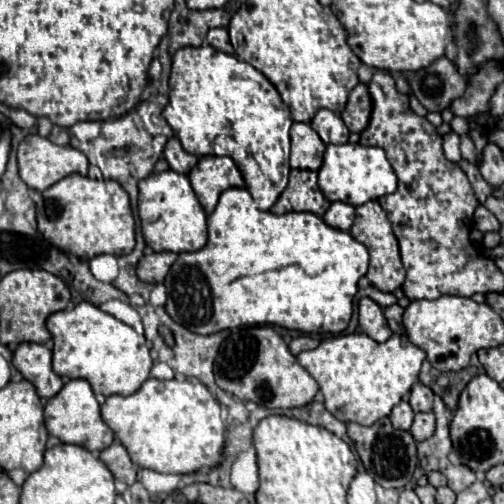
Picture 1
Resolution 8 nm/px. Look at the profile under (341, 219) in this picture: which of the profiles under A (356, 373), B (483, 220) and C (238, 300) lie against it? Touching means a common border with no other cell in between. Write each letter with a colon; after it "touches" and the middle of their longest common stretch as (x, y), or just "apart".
A: apart
B: apart
C: touches (333, 227)

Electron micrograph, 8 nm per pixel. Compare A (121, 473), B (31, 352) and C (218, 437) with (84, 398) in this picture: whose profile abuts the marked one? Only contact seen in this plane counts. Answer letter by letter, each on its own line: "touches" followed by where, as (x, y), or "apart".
A: touches (106, 447)
B: touches (57, 392)
C: touches (107, 424)

